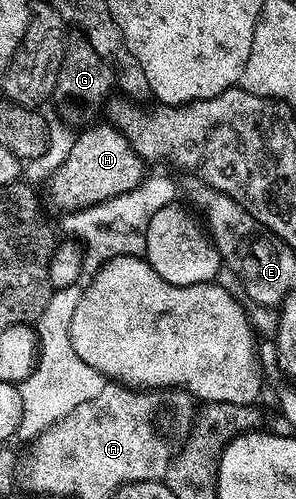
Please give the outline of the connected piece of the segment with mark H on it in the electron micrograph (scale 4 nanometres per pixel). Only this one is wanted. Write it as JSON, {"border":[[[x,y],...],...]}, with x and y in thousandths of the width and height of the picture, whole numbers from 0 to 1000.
{"border":[[[324,246],[250,277],[230,317],[196,345],[176,349],[172,395],[213,423],[297,419],[304,411],[449,383],[490,357],[483,337],[483,317],[409,261],[372,246]]]}

